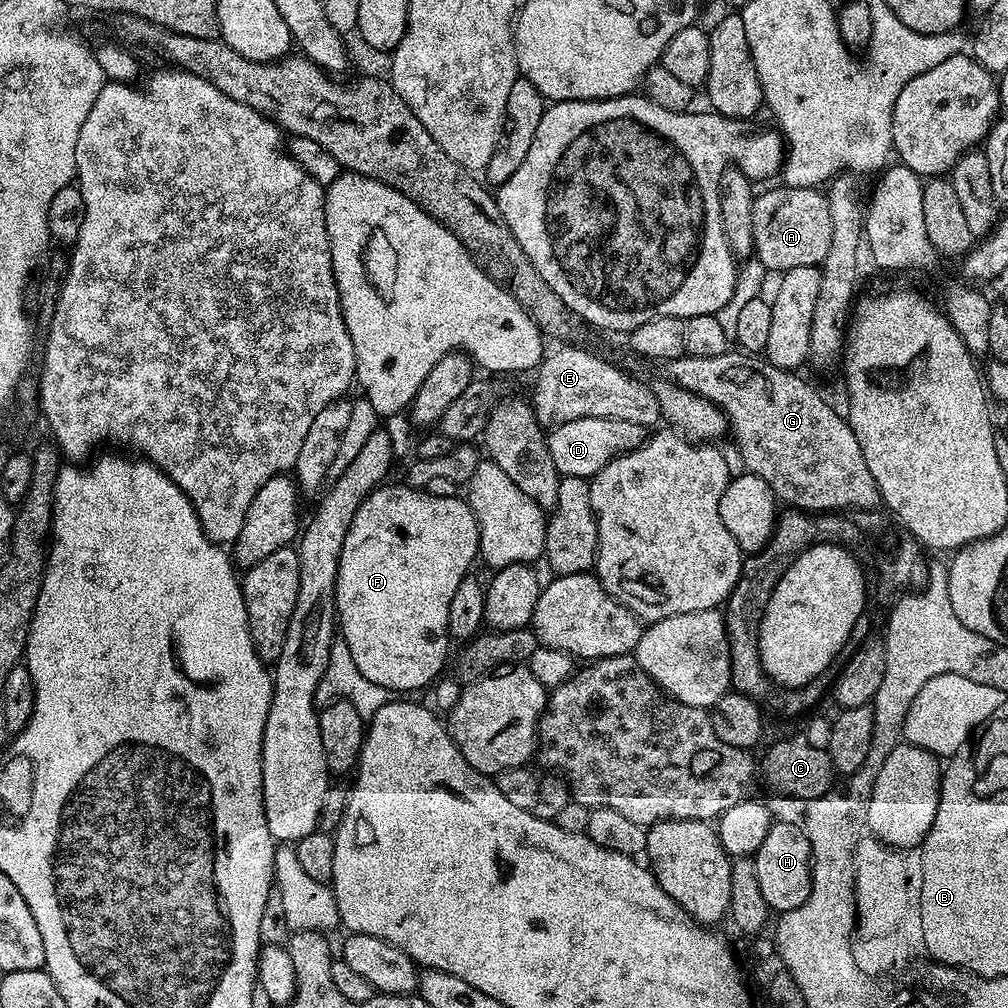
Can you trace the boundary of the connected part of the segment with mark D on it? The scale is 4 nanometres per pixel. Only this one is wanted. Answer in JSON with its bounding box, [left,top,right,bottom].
[547,416,646,478]

